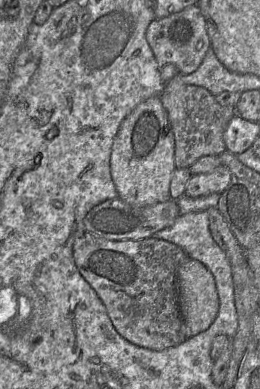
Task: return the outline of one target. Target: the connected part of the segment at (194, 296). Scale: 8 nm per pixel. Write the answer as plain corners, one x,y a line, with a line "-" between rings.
187,258
177,269
178,305
187,338
207,330
219,311
215,279
200,261

